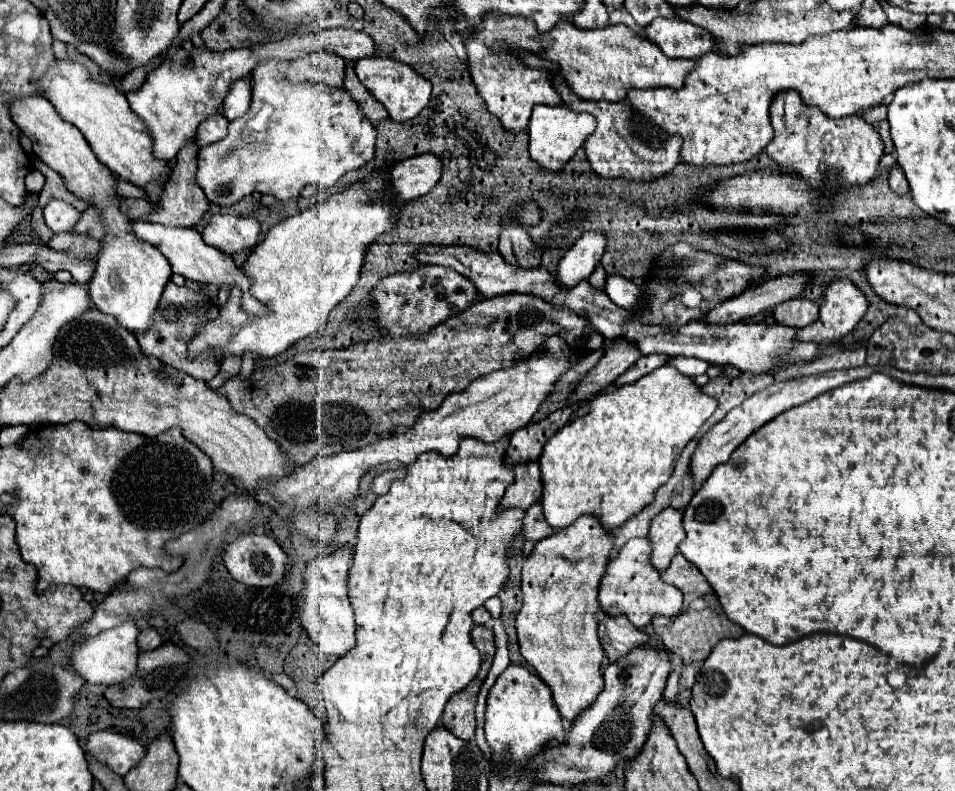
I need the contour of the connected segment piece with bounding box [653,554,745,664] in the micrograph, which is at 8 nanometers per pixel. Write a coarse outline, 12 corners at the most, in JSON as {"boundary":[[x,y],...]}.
{"boundary":[[681,554],[661,578],[685,600],[675,618],[653,618],[663,644],[701,662],[731,622],[701,572]]}

